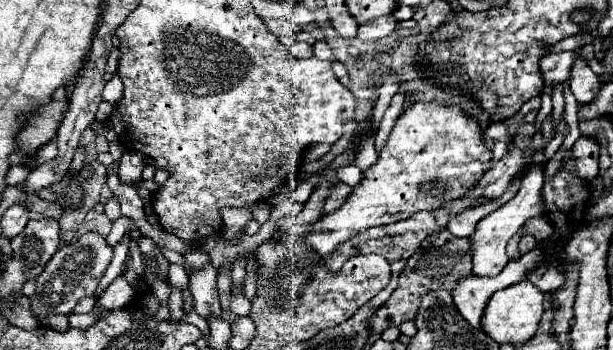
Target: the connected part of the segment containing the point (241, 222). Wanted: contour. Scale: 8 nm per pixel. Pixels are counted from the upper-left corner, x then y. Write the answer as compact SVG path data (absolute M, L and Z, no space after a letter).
M223 207L219 213L221 213L221 219L223 219L225 227L229 229L229 233L223 237L225 241L231 241L235 235L239 235L239 231L245 229L247 221L251 221L251 211L245 209L245 207L241 207L241 209L237 209L237 207Z

